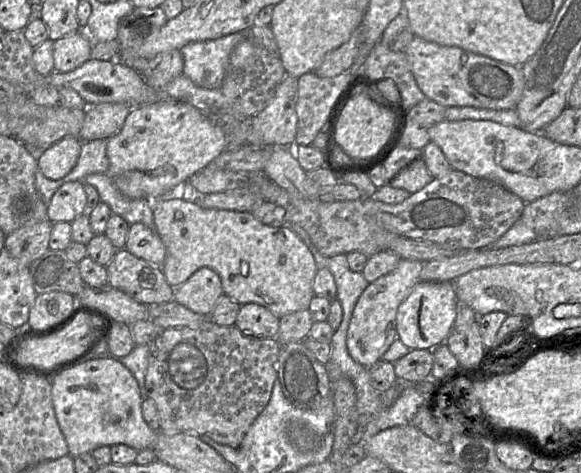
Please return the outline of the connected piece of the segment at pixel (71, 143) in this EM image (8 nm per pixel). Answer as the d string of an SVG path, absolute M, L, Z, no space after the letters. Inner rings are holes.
M65 136L41 153L37 167L47 178L61 179L74 168L80 149L81 141L78 137Z

